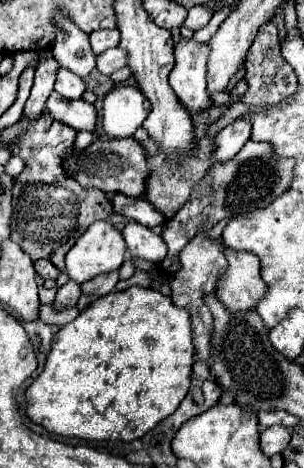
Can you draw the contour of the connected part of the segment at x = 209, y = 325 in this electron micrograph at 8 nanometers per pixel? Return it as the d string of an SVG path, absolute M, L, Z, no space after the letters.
M201 231L179 255L181 259L181 271L177 271L171 279L171 299L177 307L183 307L191 315L191 331L193 331L193 345L197 349L197 359L207 361L211 355L211 329L213 329L213 317L209 307L205 305L203 297L211 291L215 291L217 277L227 267L225 257L221 257L219 239L209 239L207 231Z

